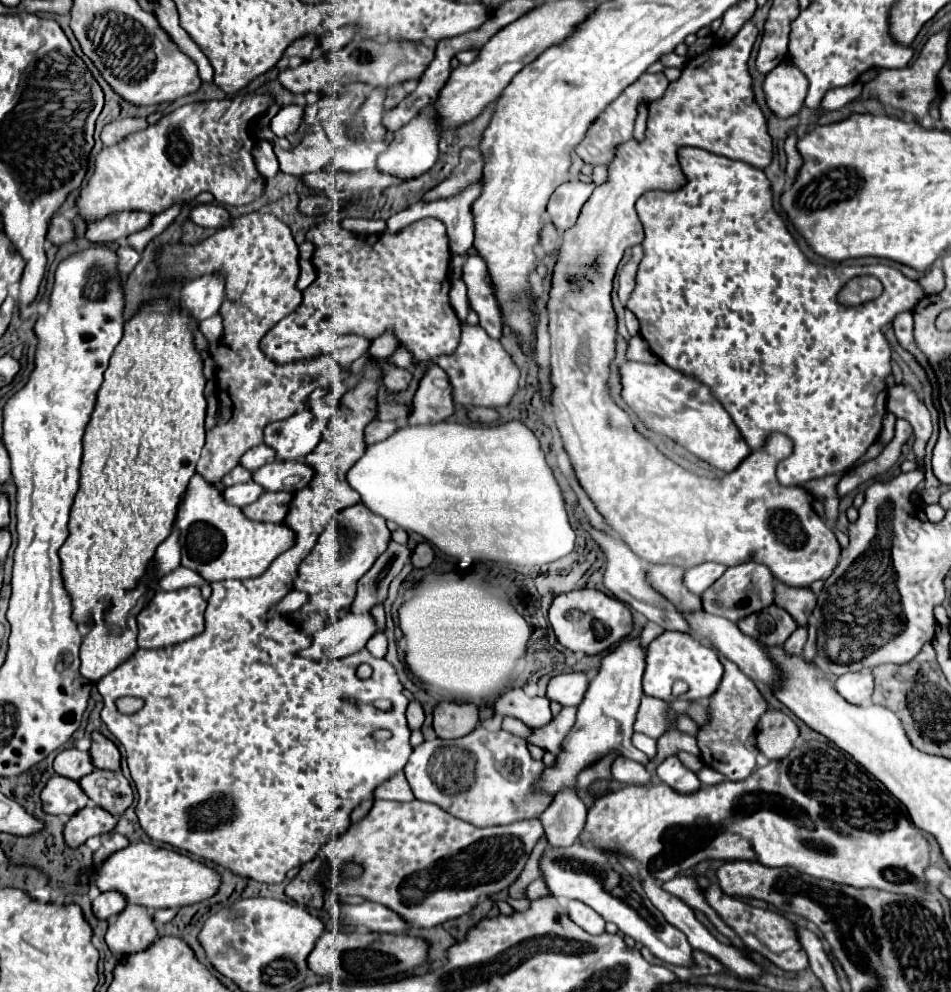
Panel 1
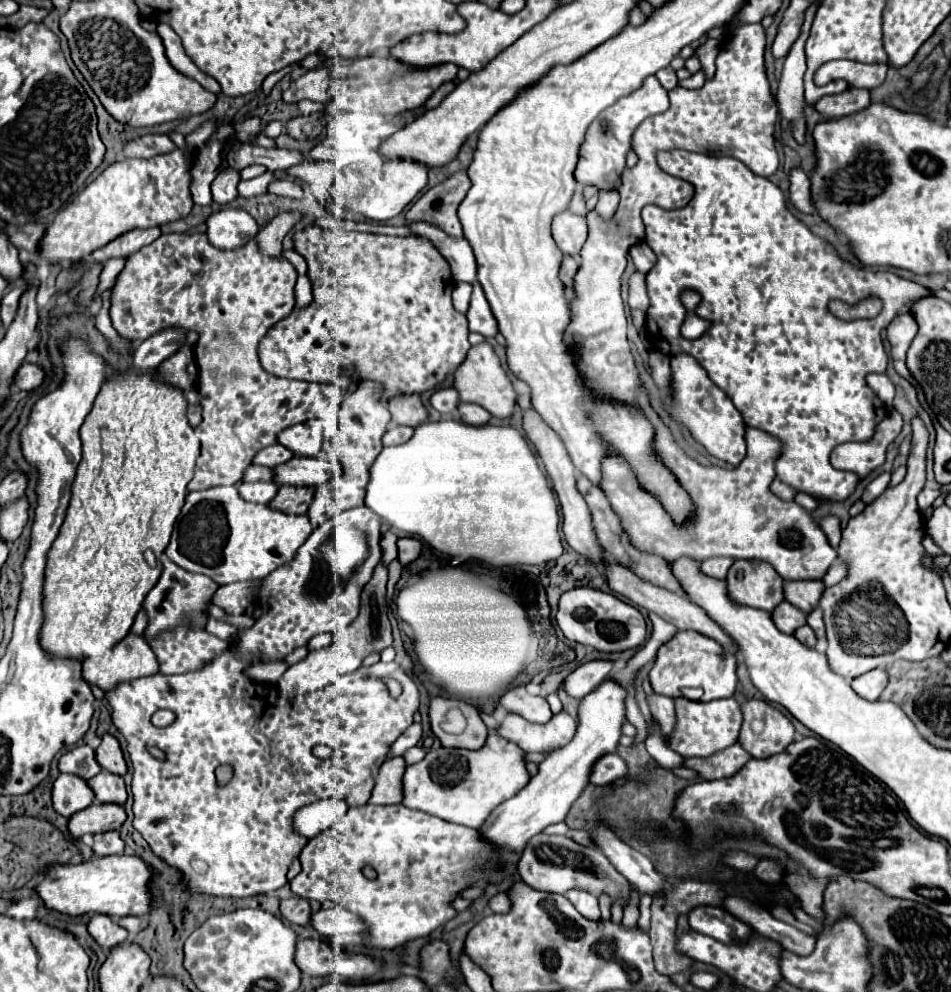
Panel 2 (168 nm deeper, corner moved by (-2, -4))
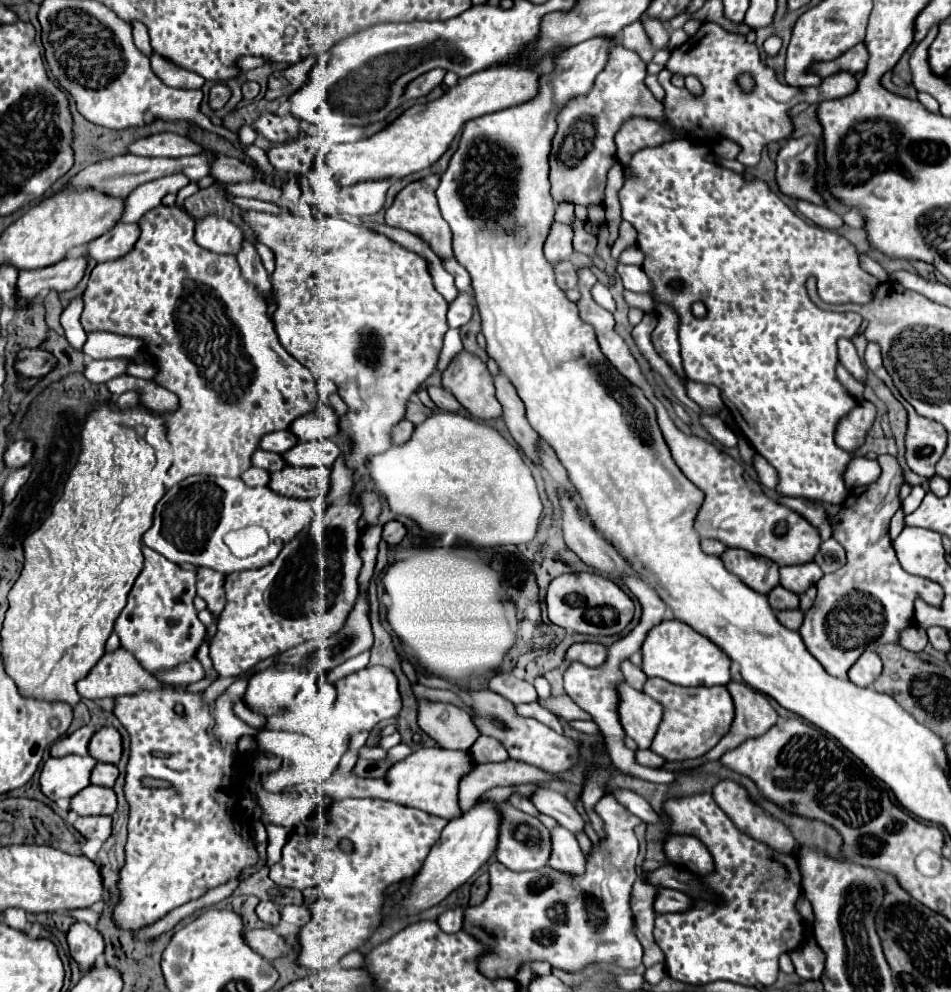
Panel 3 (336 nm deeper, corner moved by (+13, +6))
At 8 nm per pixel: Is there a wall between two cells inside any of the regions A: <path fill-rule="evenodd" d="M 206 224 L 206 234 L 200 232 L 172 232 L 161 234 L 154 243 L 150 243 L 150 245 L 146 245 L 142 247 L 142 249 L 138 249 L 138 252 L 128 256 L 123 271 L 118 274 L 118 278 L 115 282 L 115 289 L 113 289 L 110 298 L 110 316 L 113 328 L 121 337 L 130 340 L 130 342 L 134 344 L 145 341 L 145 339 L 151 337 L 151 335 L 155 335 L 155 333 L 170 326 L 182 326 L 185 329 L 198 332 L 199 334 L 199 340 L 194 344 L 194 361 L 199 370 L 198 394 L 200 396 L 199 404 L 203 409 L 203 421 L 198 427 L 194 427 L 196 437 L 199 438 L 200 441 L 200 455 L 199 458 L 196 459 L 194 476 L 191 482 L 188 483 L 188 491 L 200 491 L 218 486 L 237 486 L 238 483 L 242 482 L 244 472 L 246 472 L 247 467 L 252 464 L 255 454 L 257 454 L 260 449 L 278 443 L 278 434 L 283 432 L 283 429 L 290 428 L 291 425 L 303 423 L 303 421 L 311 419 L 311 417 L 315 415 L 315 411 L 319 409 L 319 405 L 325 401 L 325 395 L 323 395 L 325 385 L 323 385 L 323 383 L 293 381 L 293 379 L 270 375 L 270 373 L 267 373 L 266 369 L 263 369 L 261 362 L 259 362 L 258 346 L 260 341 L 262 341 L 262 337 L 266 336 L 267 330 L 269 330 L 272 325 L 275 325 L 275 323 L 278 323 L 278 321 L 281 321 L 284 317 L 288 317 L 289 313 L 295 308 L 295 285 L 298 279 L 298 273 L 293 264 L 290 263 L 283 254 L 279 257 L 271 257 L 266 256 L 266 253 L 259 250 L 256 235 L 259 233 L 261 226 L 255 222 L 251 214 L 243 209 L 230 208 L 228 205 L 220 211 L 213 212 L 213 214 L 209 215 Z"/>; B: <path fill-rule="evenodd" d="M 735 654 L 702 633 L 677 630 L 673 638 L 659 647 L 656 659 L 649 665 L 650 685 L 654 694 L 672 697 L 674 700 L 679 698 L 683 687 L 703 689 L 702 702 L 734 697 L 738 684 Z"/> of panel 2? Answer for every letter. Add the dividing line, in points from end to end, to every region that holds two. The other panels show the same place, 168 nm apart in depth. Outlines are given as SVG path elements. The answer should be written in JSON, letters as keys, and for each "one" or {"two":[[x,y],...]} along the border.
{"A":{"two":[[206,233],[207,239],[213,245],[226,249],[240,247],[255,237]]},"B":"one"}

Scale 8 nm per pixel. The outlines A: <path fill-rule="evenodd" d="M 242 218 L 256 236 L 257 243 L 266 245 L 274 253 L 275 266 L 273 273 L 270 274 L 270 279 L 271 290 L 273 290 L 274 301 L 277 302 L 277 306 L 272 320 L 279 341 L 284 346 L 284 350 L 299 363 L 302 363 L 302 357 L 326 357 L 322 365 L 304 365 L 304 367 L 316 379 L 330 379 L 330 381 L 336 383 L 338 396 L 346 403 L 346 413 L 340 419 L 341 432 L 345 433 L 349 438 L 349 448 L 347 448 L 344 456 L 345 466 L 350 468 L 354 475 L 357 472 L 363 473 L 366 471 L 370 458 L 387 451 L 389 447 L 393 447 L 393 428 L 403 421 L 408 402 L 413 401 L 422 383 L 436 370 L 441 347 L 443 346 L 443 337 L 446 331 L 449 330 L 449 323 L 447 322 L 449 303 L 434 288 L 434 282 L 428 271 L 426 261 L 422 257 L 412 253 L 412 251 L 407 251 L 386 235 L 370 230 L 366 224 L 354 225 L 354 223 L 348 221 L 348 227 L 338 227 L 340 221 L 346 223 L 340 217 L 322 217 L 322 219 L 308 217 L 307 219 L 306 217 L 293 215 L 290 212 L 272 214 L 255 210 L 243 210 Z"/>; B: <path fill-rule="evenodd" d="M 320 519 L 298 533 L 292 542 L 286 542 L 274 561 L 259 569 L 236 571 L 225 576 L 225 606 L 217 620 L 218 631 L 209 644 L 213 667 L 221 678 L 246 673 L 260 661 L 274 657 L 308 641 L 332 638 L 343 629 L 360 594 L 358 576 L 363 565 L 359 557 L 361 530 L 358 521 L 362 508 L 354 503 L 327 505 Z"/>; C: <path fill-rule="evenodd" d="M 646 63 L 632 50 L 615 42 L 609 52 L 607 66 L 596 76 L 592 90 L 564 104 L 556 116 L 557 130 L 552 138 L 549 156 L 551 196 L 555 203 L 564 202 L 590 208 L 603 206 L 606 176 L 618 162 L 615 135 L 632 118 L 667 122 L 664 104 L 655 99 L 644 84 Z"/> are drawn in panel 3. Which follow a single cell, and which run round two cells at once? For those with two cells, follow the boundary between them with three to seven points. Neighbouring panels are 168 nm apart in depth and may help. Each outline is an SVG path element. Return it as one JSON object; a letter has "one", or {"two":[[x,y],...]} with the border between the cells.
{"A":"one","B":"one","C":"one"}

